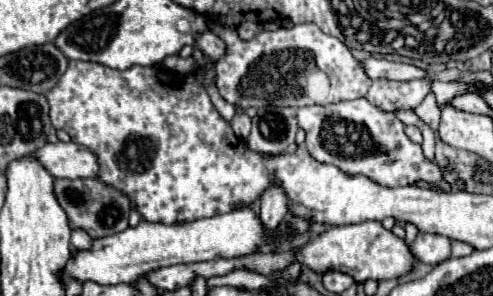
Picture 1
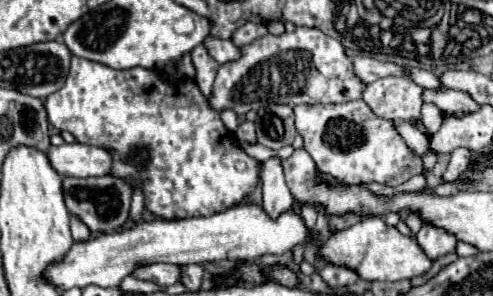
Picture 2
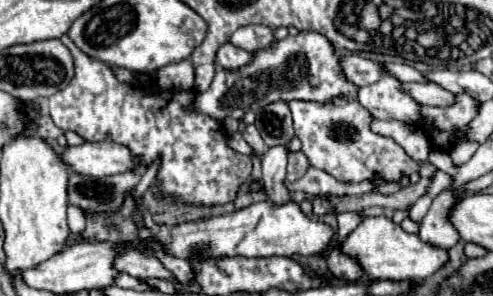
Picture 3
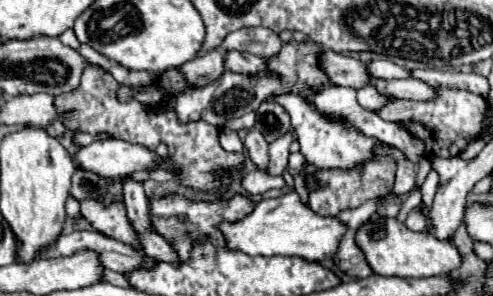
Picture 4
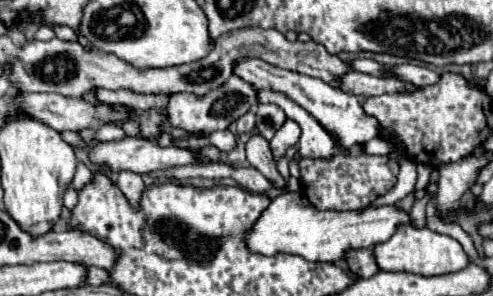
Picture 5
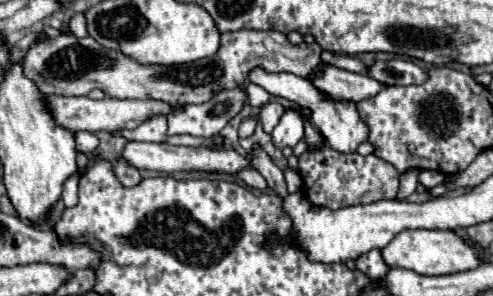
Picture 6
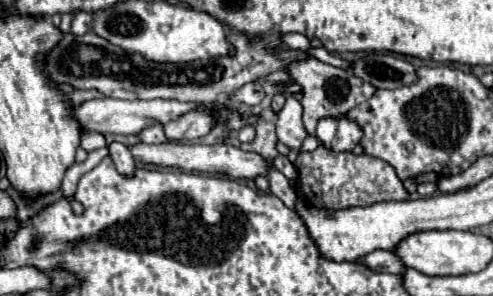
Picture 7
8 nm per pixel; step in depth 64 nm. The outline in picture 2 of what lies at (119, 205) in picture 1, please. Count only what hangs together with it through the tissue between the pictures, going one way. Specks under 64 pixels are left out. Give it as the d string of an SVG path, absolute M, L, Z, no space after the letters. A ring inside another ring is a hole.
M100 176L100 178L64 178L64 202L68 212L76 214L90 230L108 230L118 228L126 222L130 212L128 202L128 182L118 176Z

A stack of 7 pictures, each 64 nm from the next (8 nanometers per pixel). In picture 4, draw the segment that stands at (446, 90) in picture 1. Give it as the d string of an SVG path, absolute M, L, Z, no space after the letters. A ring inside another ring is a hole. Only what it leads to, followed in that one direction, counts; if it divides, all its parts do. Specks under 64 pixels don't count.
M370 60L370 62L366 62L366 68L368 68L368 72L372 72L374 78L408 78L410 76L408 68L396 66L386 60Z

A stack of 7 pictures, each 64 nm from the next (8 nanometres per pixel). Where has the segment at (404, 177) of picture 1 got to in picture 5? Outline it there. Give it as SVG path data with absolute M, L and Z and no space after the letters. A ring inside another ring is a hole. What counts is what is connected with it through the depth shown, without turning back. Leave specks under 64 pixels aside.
M256 90L256 98L262 104L264 102L278 104L294 122L300 124L302 136L300 136L298 148L300 148L302 156L306 156L306 158L330 158L338 150L336 140L304 108L300 108L288 96L272 92L272 90Z

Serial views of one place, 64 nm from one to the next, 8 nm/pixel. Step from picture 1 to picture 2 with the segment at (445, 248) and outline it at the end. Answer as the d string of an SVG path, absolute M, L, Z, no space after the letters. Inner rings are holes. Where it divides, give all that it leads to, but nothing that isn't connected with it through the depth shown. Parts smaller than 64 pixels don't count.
M422 224L420 232L416 234L416 240L432 260L452 252L458 244L456 236L452 236L450 232L444 232L444 228L436 228L434 224Z

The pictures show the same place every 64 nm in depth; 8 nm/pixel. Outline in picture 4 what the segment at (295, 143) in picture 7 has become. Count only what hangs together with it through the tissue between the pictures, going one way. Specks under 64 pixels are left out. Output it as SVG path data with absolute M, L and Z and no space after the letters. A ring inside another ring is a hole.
M288 130L284 136L280 136L278 140L274 140L270 144L270 170L268 174L280 176L288 164L288 146L294 142L294 130Z

